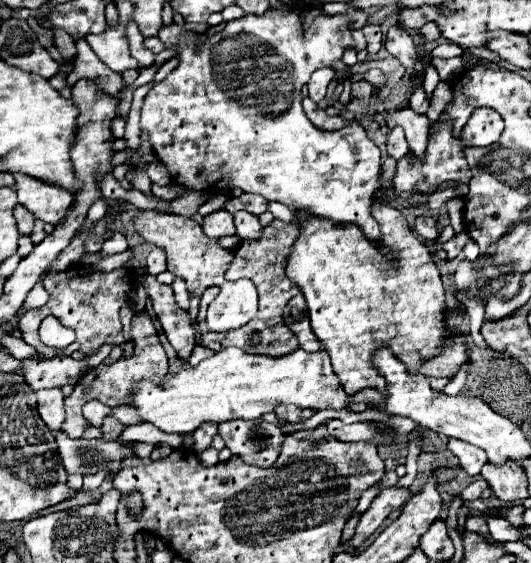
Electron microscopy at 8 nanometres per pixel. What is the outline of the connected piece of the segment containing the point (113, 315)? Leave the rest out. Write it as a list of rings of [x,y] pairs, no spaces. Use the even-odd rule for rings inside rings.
[[[75,266],[75,270],[67,268],[61,272],[47,272],[43,276],[43,286],[49,292],[49,302],[41,308],[21,310],[21,314],[19,314],[19,330],[27,344],[35,346],[39,352],[43,352],[49,358],[71,356],[71,352],[75,352],[75,350],[79,350],[83,354],[97,352],[99,346],[103,346],[103,344],[123,346],[125,356],[129,356],[133,352],[133,346],[125,344],[125,338],[121,334],[121,322],[119,322],[119,310],[121,310],[123,302],[127,300],[129,290],[133,288],[133,272],[129,268],[119,268],[109,274],[103,274],[103,272],[87,270],[85,266]],[[47,314],[53,314],[55,318],[59,318],[59,322],[63,326],[69,326],[77,332],[77,340],[71,346],[59,350],[59,348],[49,348],[39,340],[37,328]]]

